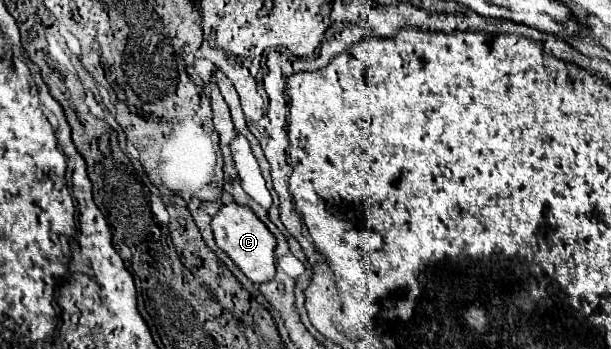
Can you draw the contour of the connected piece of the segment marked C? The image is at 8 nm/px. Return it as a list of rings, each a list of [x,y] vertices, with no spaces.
[[[235,202],[225,204],[215,218],[211,220],[213,236],[217,246],[235,262],[235,266],[253,282],[263,284],[275,276],[275,236],[267,230],[267,226],[251,212],[247,206],[239,206]]]

